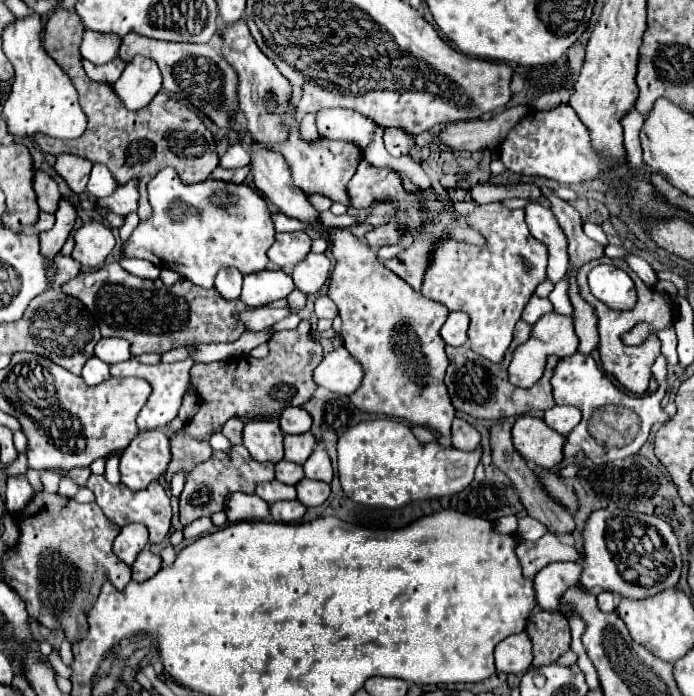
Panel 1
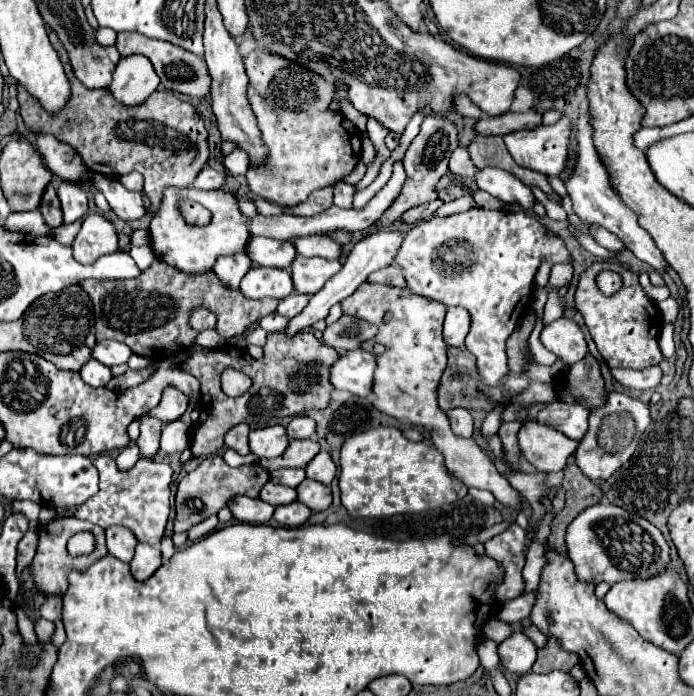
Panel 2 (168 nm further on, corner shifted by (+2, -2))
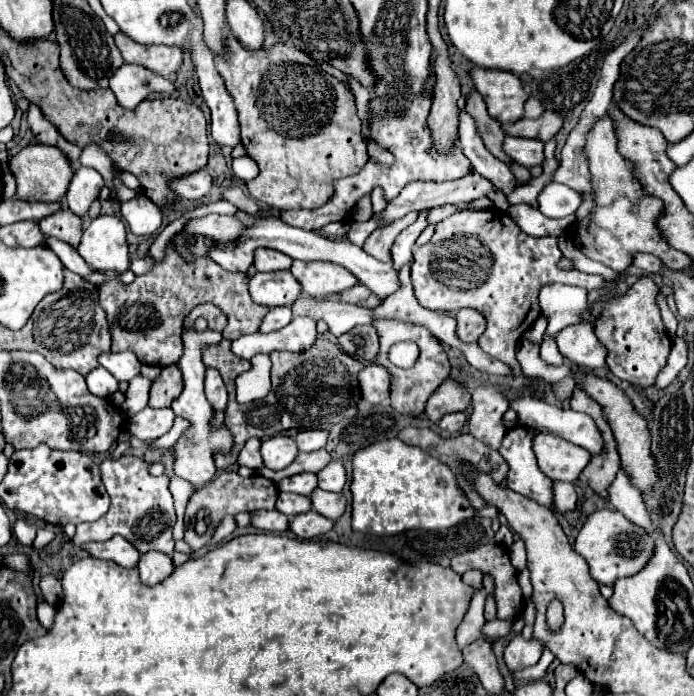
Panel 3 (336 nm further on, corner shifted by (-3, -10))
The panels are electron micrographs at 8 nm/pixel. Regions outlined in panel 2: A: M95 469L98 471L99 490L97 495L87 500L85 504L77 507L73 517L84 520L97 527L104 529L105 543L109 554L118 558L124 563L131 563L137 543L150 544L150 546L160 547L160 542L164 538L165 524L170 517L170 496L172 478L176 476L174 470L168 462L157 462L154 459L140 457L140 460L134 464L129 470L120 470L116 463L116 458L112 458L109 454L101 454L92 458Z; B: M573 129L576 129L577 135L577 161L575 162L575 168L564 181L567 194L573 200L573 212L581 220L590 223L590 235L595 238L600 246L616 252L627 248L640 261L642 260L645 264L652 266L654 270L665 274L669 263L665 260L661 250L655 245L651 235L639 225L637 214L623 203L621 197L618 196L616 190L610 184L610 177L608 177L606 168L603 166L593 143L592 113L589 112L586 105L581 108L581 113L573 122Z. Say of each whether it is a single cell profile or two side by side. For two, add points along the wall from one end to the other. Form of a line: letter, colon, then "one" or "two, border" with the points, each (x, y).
A: two, border (104, 529), (112, 525), (121, 525), (126, 527), (138, 542)
B: two, border (590, 223), (594, 222), (605, 227), (614, 233), (627, 247)

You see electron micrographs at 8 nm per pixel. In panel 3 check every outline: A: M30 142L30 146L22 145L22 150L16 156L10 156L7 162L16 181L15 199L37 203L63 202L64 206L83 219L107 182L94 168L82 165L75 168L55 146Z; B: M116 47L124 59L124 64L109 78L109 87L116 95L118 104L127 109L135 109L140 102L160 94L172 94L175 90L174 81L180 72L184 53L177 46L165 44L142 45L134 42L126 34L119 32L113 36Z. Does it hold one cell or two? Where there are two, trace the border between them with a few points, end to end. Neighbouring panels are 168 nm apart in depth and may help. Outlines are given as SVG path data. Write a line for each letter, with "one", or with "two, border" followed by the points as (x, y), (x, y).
A: two, border (75, 168), (67, 185), (63, 202)
B: two, border (125, 63), (142, 65), (173, 81)

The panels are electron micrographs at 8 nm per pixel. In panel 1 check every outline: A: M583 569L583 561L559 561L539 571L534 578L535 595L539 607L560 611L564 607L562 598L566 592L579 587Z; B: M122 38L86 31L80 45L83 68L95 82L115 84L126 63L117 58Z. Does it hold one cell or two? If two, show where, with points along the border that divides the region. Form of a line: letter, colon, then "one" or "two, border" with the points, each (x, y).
A: one
B: two, border (116, 57), (102, 64), (93, 63), (85, 58), (82, 59)

